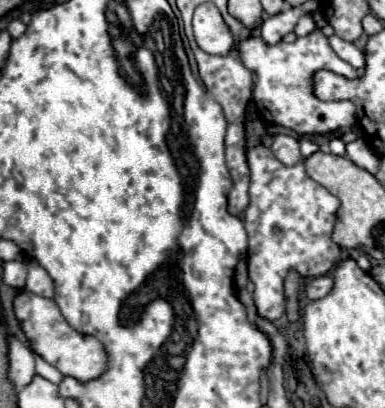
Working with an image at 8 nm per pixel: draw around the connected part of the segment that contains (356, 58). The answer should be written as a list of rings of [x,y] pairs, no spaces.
[[[330,36],[330,44],[332,44],[334,52],[338,52],[338,56],[342,56],[342,60],[352,64],[354,68],[364,68],[364,54],[356,48],[354,42],[342,40],[340,36]]]

